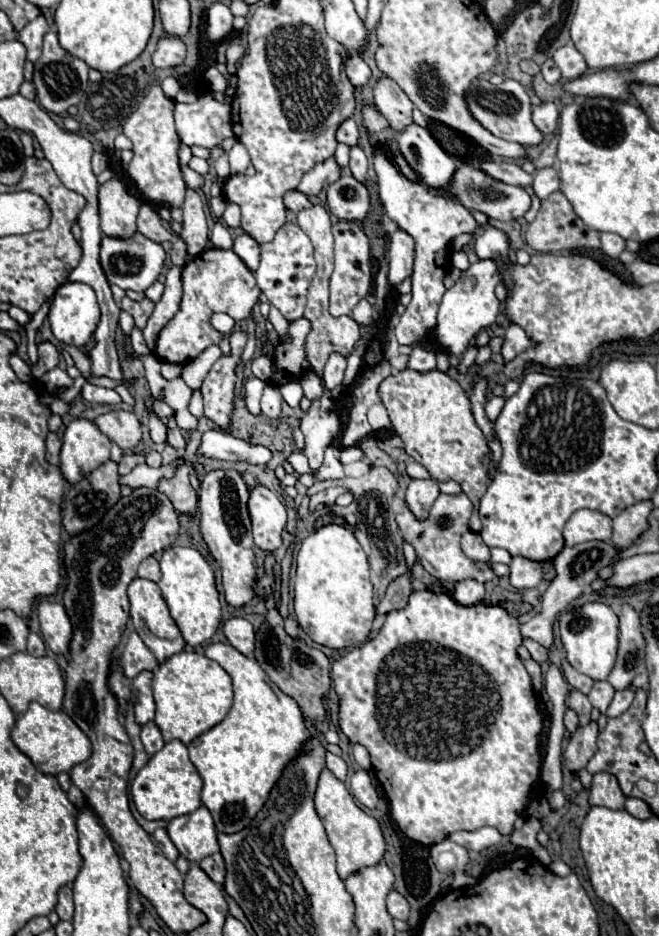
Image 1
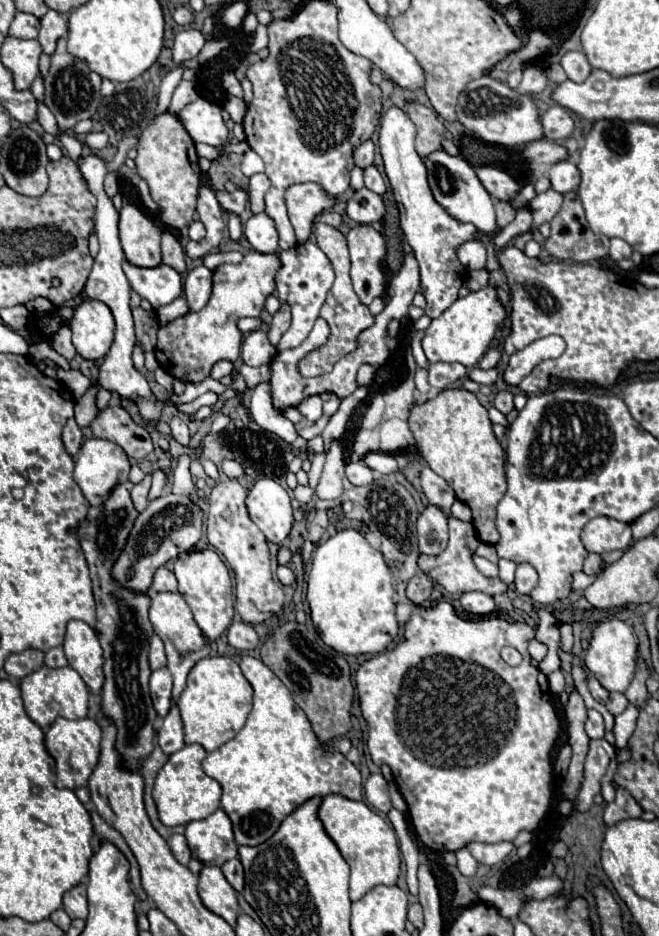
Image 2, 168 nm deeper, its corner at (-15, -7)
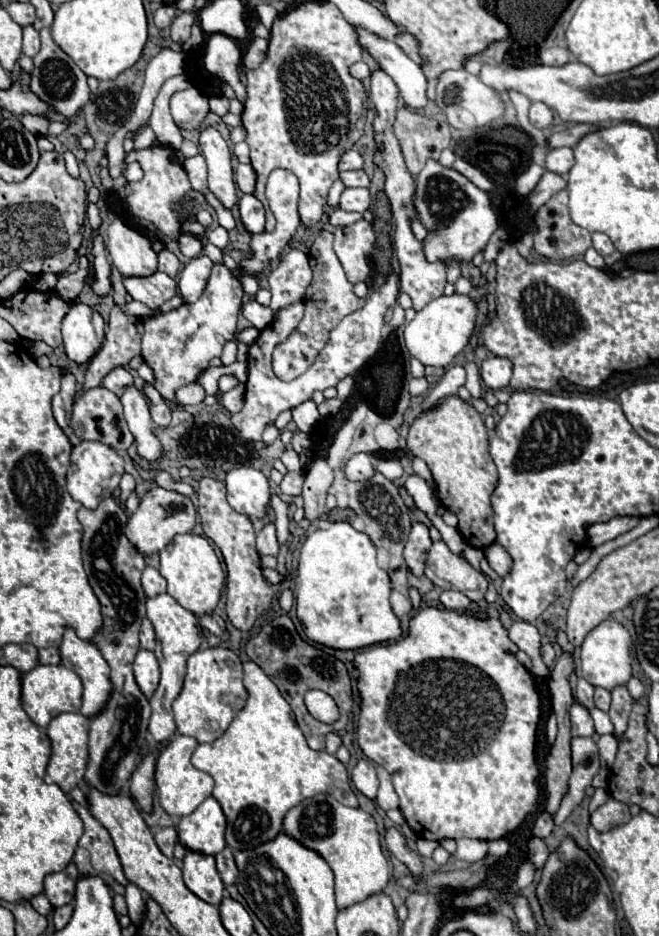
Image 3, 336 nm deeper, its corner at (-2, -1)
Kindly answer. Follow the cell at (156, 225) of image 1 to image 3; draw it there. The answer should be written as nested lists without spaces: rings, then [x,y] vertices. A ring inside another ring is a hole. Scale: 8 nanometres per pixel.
[[[161,249],[159,251],[159,271],[167,273],[169,277],[177,277],[179,265],[181,265],[179,259],[171,251],[167,251],[167,249]]]

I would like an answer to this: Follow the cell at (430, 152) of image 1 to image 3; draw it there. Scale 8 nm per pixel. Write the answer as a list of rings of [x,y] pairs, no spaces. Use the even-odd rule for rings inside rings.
[[[427,159],[417,175],[417,191],[413,205],[419,221],[427,227],[425,257],[429,261],[469,261],[477,251],[483,251],[491,233],[497,229],[497,215],[491,207],[489,195],[475,187],[459,171],[443,167],[435,159]]]

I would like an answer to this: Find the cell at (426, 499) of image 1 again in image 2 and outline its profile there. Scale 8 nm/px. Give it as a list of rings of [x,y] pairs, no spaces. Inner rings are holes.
[[[428,505],[418,517],[418,547],[422,555],[438,555],[448,545],[448,517]]]

